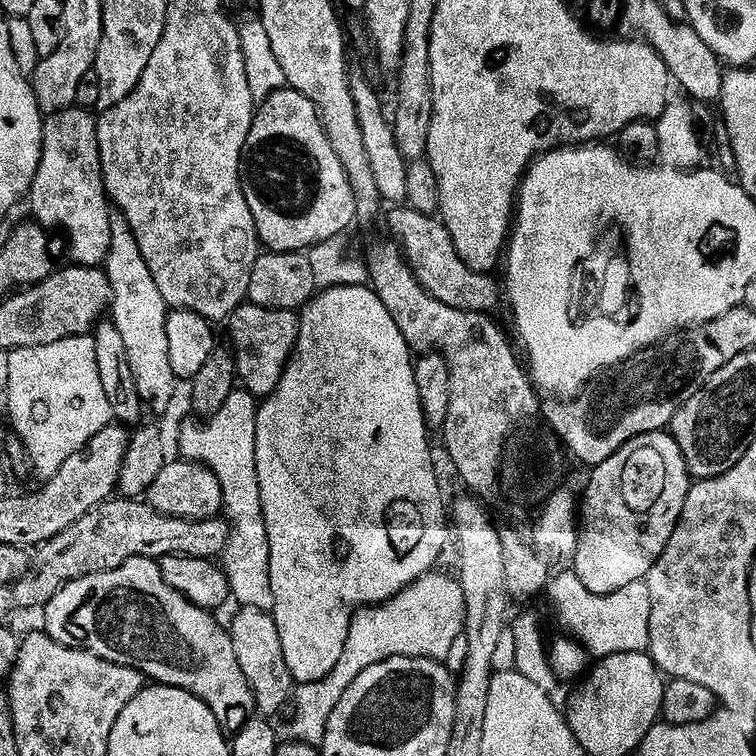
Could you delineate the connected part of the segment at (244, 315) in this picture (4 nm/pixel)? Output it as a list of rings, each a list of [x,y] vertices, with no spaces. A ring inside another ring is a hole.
[[[247,302],[240,305],[230,317],[232,344],[230,351],[236,358],[236,375],[239,383],[257,398],[274,394],[288,360],[296,349],[300,333],[300,318],[296,312],[279,312]]]

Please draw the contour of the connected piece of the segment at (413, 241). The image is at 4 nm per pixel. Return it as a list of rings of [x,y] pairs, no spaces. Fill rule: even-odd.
[[[396,206],[388,216],[388,228],[393,232],[395,243],[399,244],[404,259],[412,267],[414,278],[438,302],[446,302],[446,306],[454,306],[463,312],[487,313],[496,303],[501,303],[502,288],[491,279],[491,275],[475,272],[462,262],[458,250],[454,250],[454,242],[450,238],[448,228],[443,219],[435,215],[426,216],[409,206]]]

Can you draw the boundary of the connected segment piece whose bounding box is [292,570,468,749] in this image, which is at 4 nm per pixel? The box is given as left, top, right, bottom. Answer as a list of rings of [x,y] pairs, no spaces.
[[[433,570],[428,572],[422,578],[418,578],[411,584],[406,590],[402,590],[394,598],[387,600],[385,604],[375,604],[373,608],[362,608],[359,612],[353,616],[350,622],[350,634],[346,638],[346,650],[342,650],[342,658],[338,658],[338,666],[334,666],[334,670],[330,670],[330,674],[324,680],[318,681],[316,684],[301,684],[295,689],[294,692],[294,705],[296,709],[292,712],[292,732],[294,735],[295,743],[308,744],[311,748],[319,749],[320,745],[324,743],[326,738],[326,726],[330,722],[330,714],[334,710],[334,706],[338,706],[338,702],[342,698],[342,694],[346,694],[346,690],[350,690],[350,686],[354,686],[354,681],[358,678],[358,674],[362,674],[362,670],[370,670],[370,666],[378,666],[378,662],[386,662],[390,658],[395,656],[401,656],[402,658],[418,658],[419,660],[438,660],[441,662],[447,661],[447,656],[451,654],[452,647],[457,643],[461,643],[464,634],[464,619],[466,618],[466,598],[462,594],[462,586],[459,579],[455,575],[443,576],[440,570]]]

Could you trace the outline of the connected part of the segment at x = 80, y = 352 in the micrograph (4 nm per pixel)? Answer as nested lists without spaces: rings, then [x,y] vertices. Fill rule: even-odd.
[[[91,335],[66,338],[50,346],[20,348],[7,353],[6,360],[8,416],[16,431],[15,439],[23,444],[40,478],[58,474],[70,454],[78,454],[106,425],[113,423],[110,402],[106,402],[102,391],[102,378],[98,378]]]

